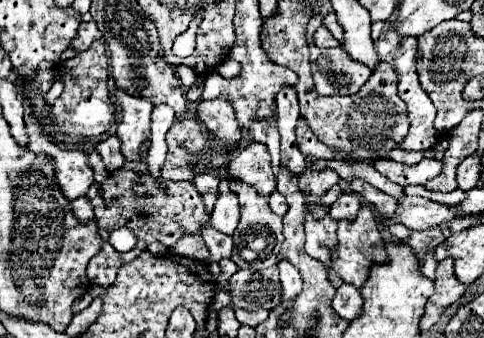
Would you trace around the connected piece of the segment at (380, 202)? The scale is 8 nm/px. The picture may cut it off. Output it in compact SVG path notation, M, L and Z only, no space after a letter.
M355 178L349 188L355 192L355 194L361 194L365 198L367 204L371 204L381 216L391 216L395 214L397 210L397 200L393 196L387 196L383 192L379 192L377 188L369 186L369 182L363 182L361 178Z

